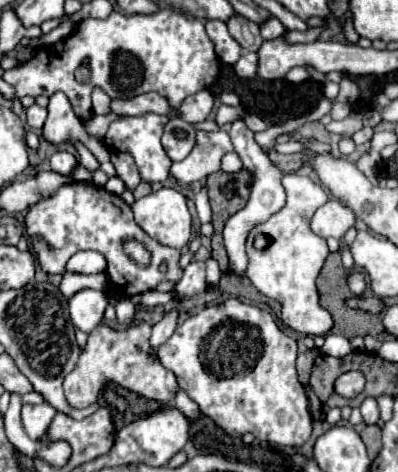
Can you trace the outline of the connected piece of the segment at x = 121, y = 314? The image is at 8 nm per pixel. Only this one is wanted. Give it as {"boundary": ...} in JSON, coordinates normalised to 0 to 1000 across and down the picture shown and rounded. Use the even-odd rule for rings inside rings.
{"boundary":[[[307,633],[289,650],[291,674],[302,684],[327,689],[339,672],[342,648],[319,633]]]}

